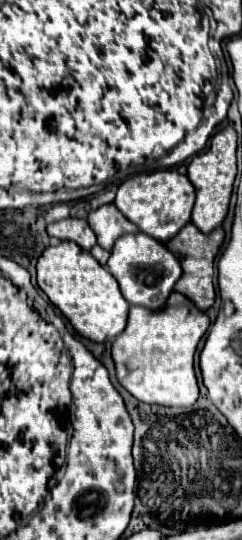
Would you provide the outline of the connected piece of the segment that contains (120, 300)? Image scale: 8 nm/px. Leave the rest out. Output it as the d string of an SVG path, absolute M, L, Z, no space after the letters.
M60 242L44 248L38 258L38 286L46 292L50 302L70 320L74 330L94 342L114 340L126 328L128 302L120 294L114 276L88 252L74 242Z

